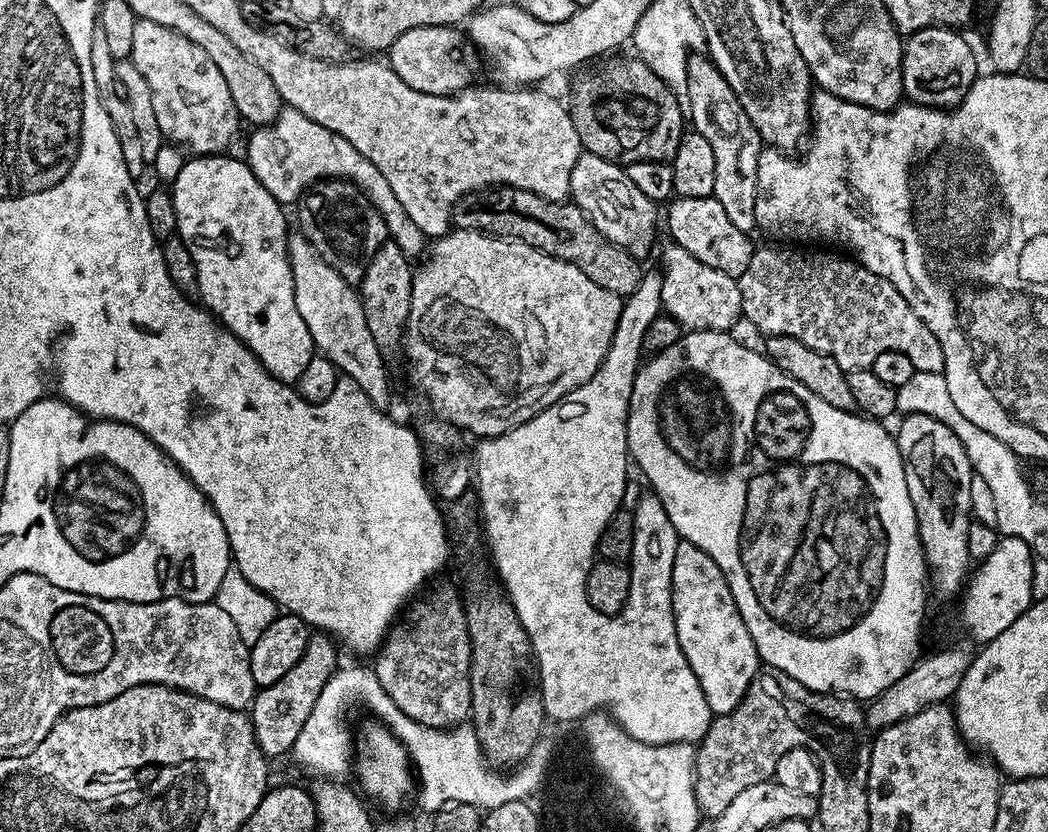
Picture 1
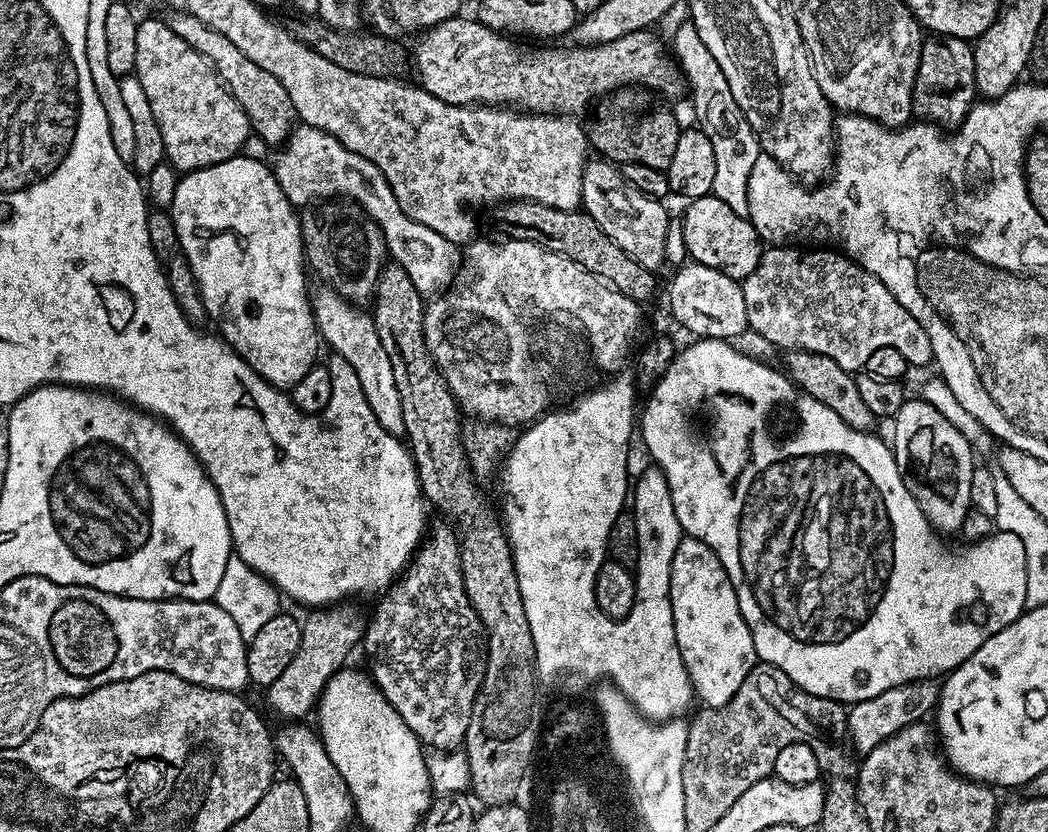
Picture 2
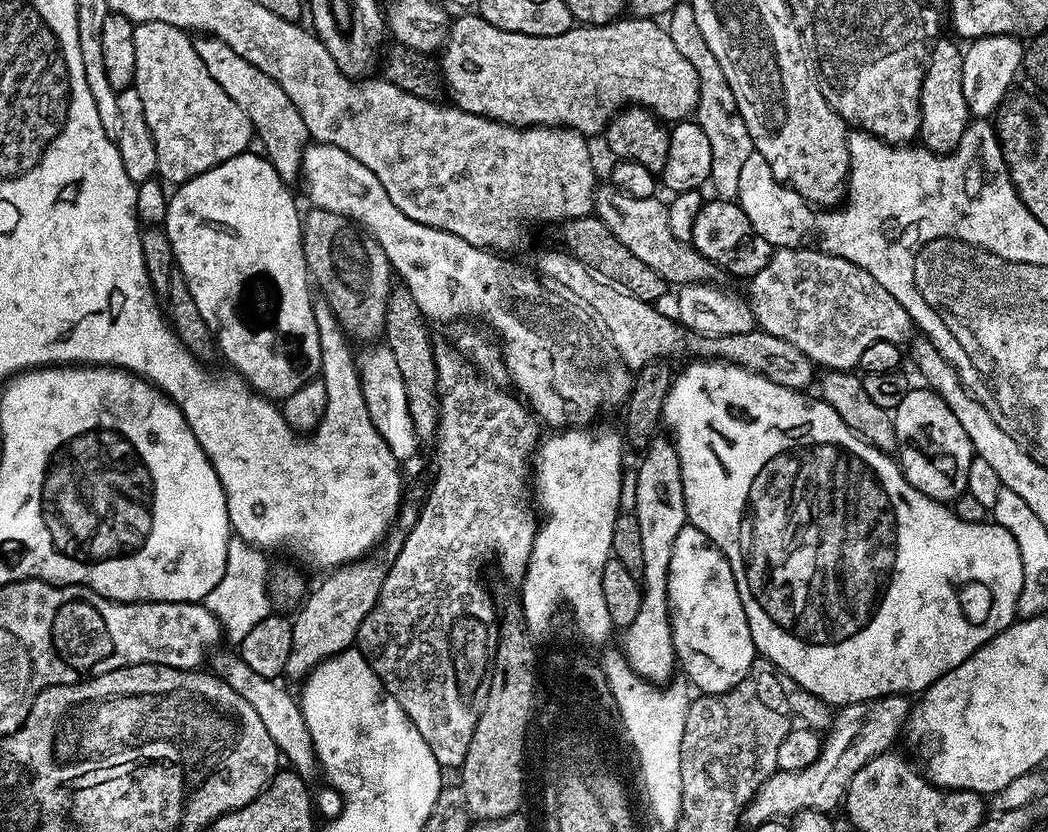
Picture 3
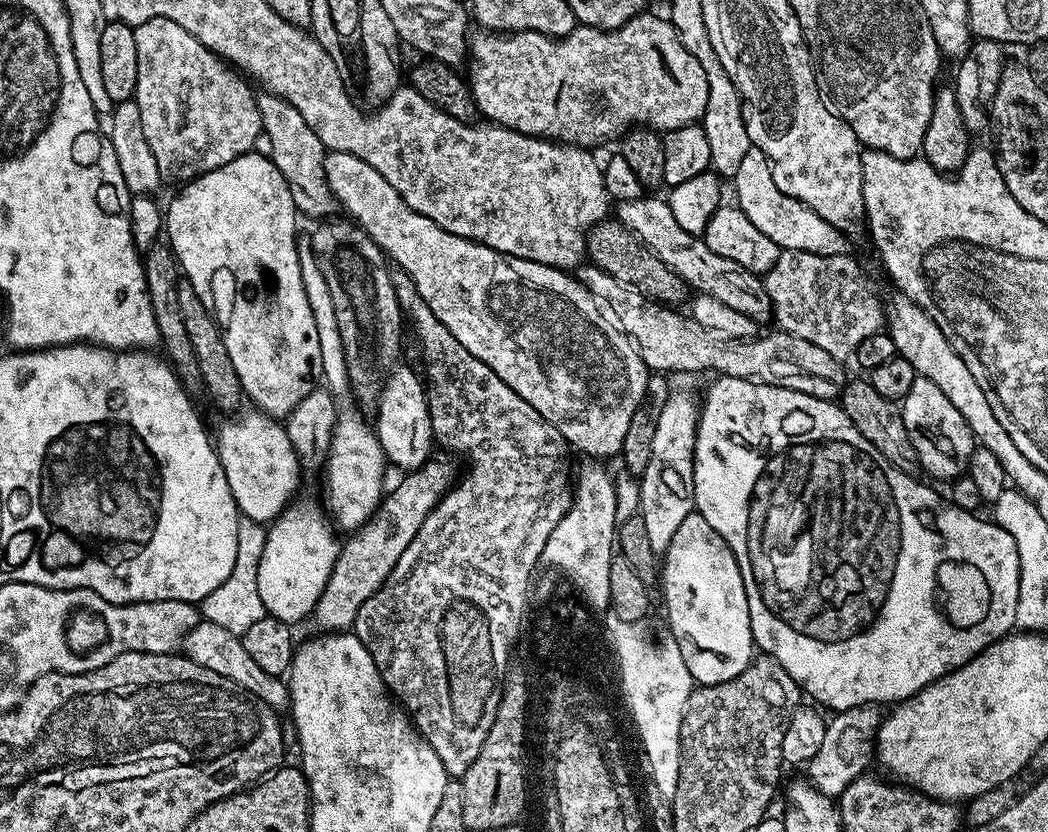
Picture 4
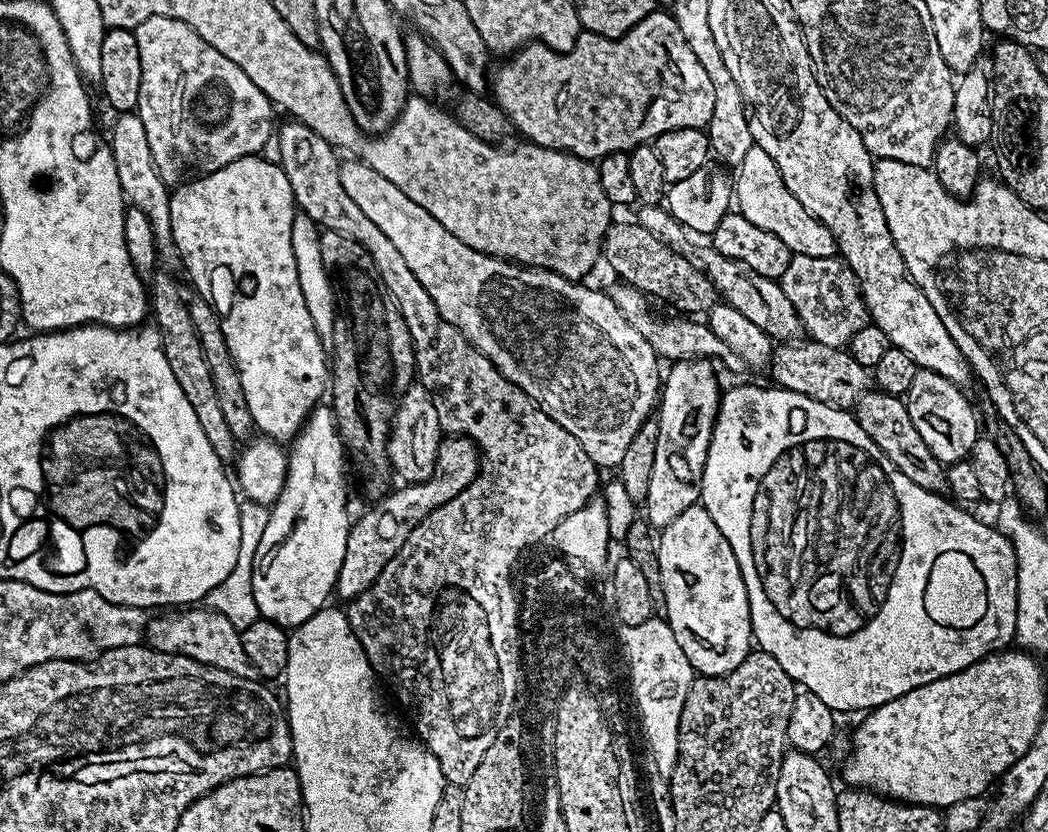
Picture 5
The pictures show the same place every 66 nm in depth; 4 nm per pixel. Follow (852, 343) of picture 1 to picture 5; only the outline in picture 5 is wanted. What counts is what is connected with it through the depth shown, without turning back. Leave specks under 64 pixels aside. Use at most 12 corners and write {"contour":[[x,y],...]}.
{"contour":[[793,255],[780,275],[803,331],[844,348],[870,323],[843,259]]}

